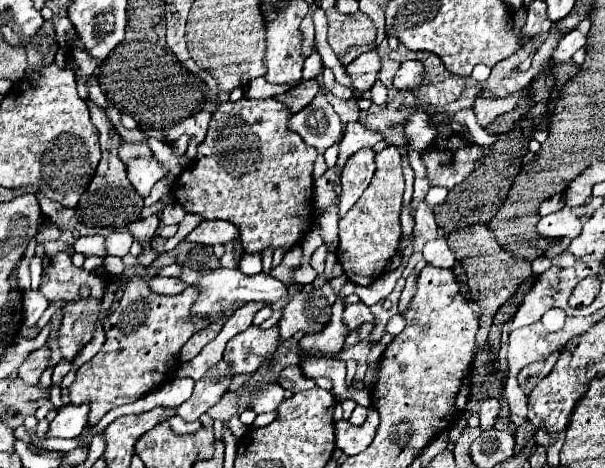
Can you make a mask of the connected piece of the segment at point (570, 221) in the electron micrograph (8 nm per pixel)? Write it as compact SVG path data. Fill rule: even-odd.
M562 208L556 214L542 216L536 224L536 230L538 230L538 236L542 238L562 238L562 236L574 238L576 234L580 234L582 224L574 214L570 214L568 208Z

